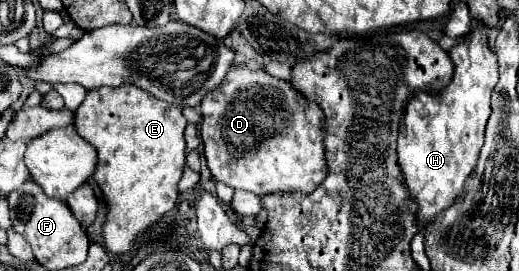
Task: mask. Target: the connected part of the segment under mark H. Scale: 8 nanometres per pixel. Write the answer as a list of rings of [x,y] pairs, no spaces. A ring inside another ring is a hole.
[[[471,30],[467,40],[449,50],[455,62],[451,84],[439,94],[417,92],[405,108],[397,138],[397,164],[401,168],[403,186],[409,196],[419,204],[419,224],[429,224],[433,216],[449,208],[463,184],[477,164],[481,144],[485,142],[485,124],[491,112],[491,94],[497,84],[497,56],[489,48],[487,32]]]

